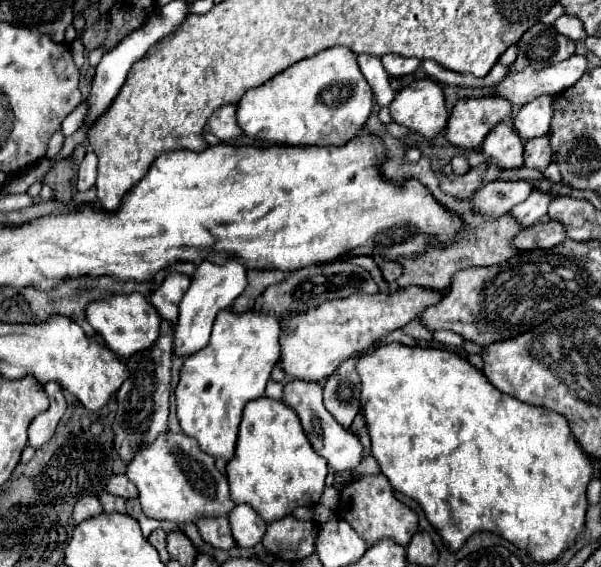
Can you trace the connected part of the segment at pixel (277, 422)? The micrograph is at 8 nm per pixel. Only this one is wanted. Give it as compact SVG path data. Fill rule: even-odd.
M259 397L245 405L235 455L225 469L231 499L237 505L247 503L255 507L267 523L291 515L297 507L315 505L323 495L329 473L325 459L313 451L305 437L297 413L283 401L269 397Z

